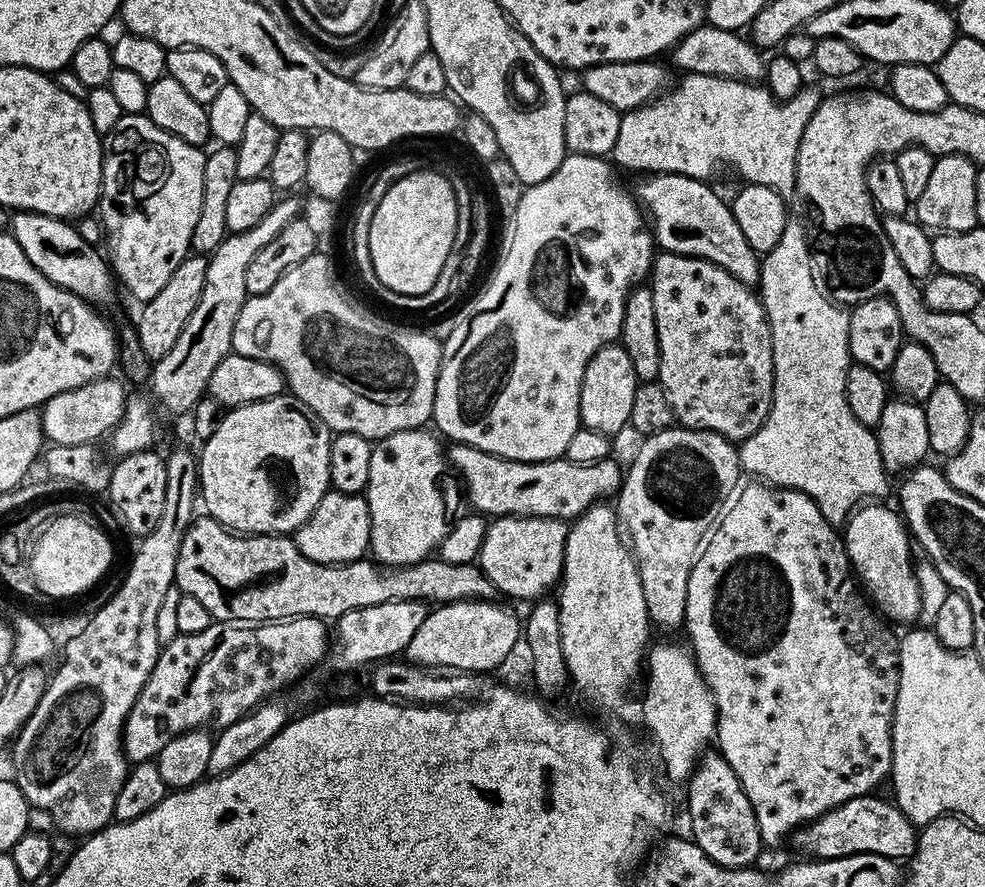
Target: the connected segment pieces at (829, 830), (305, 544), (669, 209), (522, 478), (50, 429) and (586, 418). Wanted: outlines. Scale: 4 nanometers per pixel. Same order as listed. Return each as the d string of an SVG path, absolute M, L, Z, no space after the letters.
M878 794L850 798L831 808L817 820L803 824L790 837L801 857L833 860L850 854L878 854L889 862L907 861L916 853L917 825L911 824L902 810L891 799L883 800Z
M330 490L318 502L314 514L294 534L298 550L319 564L348 564L359 560L369 551L370 510L363 495L351 496L345 492Z
M669 172L648 174L641 180L644 181L634 188L634 195L650 221L655 243L663 251L714 262L734 274L738 282L759 285L761 257L746 242L746 234L742 234L729 201L724 201L711 183Z
M453 443L450 447L446 452L447 461L462 474L471 507L490 518L542 516L568 522L608 495L615 495L623 483L622 466L620 468L610 456L589 464L578 464L565 457L520 463L490 455L468 444Z
M114 376L100 377L92 380L73 391L66 391L62 394L56 394L54 398L47 400L40 412L41 432L45 439L53 445L82 445L95 443L97 439L111 433L112 429L120 423L125 414L128 392L124 390L123 384L114 379Z
M613 342L590 358L586 366L586 374L582 378L580 391L580 423L585 429L612 438L615 432L629 427L631 411L634 405L635 390L638 377L634 370L634 362L630 362L630 354L626 354L623 344Z

